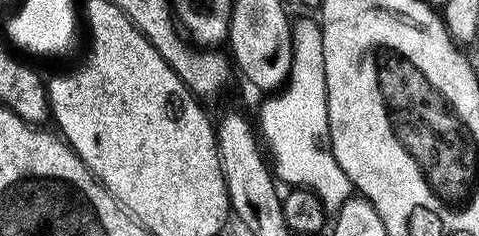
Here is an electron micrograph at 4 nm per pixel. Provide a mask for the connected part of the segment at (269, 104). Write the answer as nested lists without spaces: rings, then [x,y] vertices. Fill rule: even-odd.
[[[305,19],[294,26],[292,69],[284,87],[263,102],[259,111],[259,133],[271,158],[271,169],[278,182],[314,193],[326,210],[335,211],[354,192],[329,142],[327,119],[326,63],[320,22]],[[261,123],[261,125],[260,125]],[[285,145],[285,153],[281,150]],[[273,156],[273,157],[272,157]]]

